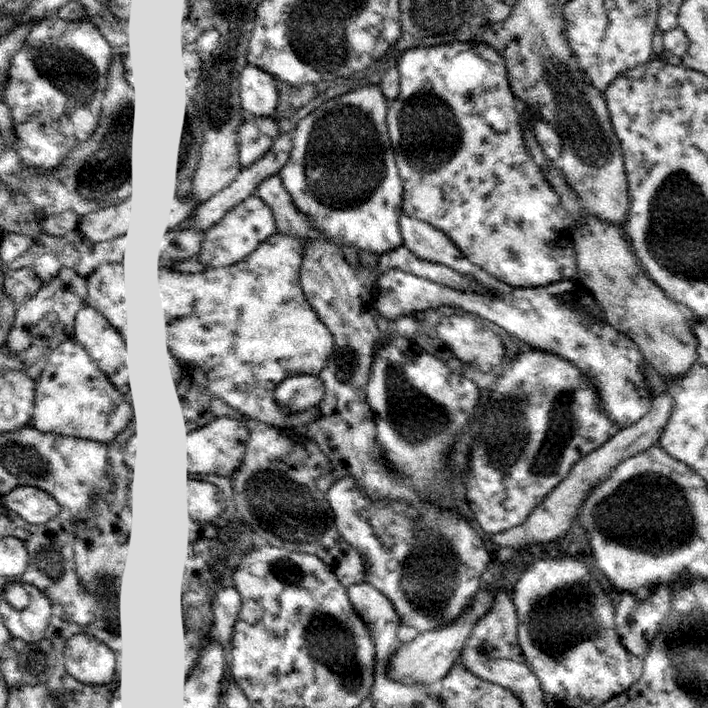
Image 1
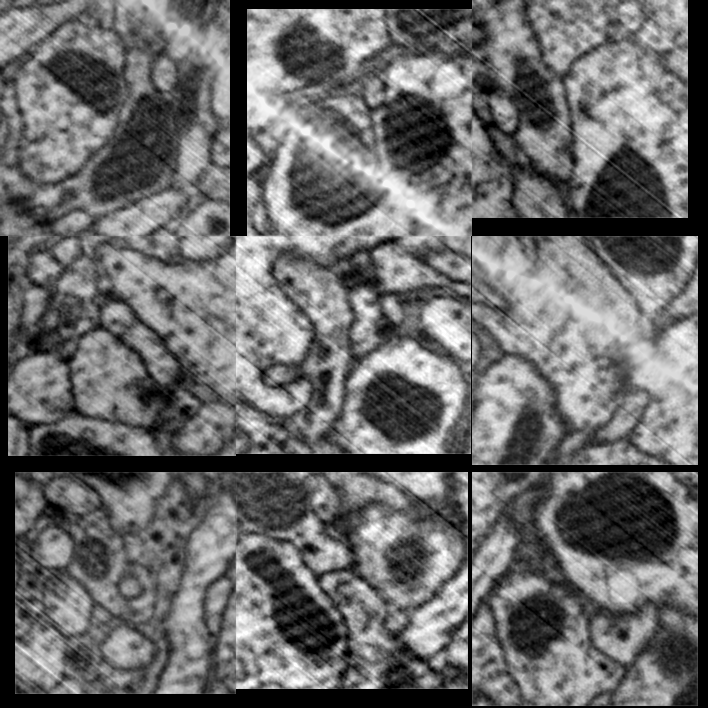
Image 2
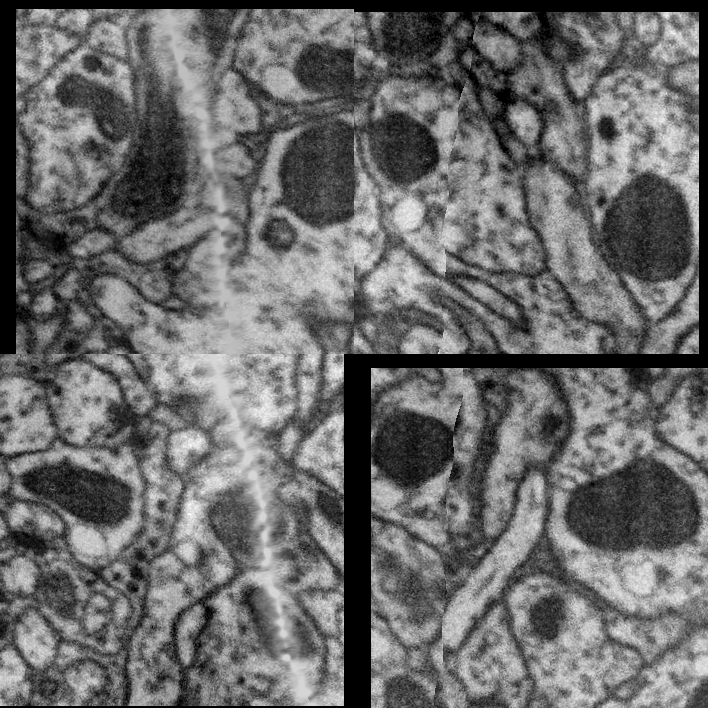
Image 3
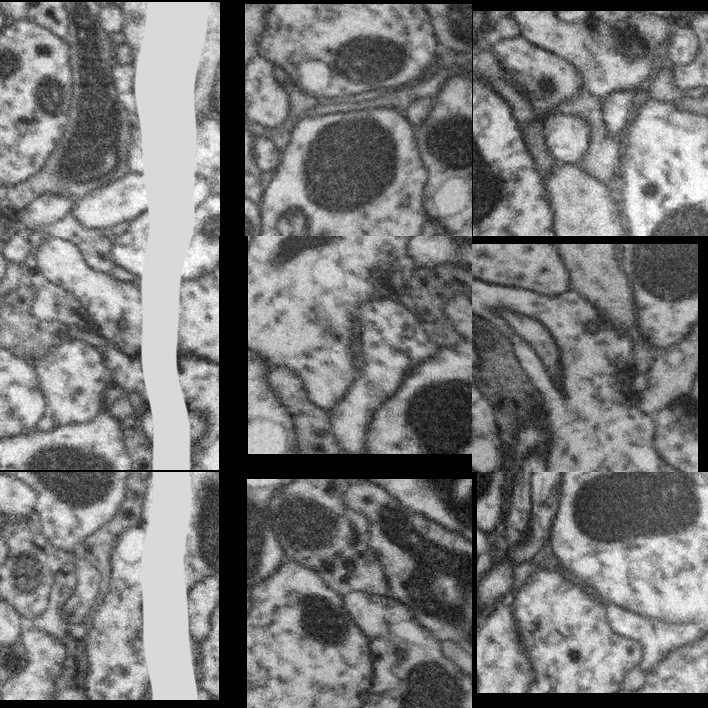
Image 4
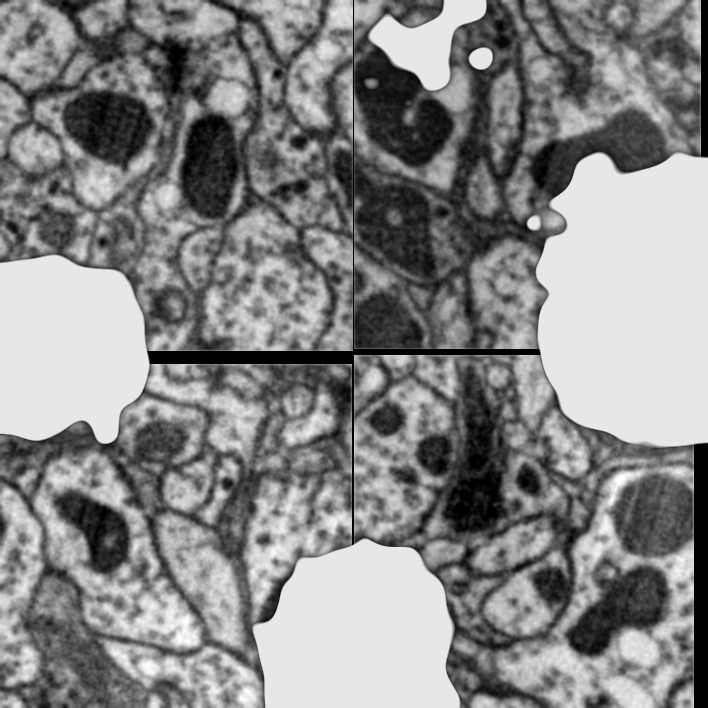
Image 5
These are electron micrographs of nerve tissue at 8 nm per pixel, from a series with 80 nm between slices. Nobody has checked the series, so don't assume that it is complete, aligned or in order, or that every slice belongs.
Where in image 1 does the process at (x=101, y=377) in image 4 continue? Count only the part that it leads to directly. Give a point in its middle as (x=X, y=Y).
(x=72, y=396)

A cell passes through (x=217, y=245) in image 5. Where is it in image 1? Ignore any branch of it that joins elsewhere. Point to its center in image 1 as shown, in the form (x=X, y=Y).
(x=227, y=603)

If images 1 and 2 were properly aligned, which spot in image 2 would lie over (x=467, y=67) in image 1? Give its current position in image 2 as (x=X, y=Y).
(x=454, y=70)

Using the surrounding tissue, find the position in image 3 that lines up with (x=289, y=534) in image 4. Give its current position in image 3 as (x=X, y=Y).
(x=248, y=544)

